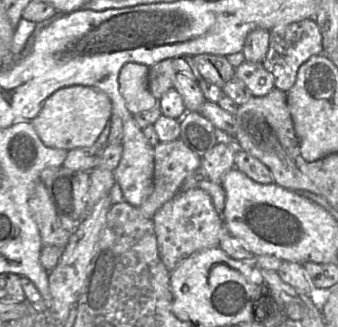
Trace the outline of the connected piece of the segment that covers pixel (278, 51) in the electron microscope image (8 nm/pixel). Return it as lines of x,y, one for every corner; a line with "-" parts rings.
305,19
269,31
269,48
262,65
272,74
274,88
287,93
295,83
300,66
322,52
322,37
315,20

